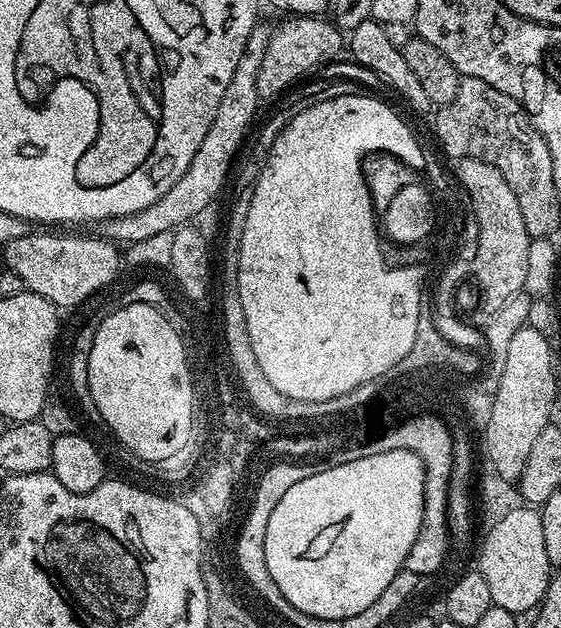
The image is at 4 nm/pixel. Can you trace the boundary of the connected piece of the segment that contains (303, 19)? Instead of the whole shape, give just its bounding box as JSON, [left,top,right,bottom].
[257,16,345,102]

